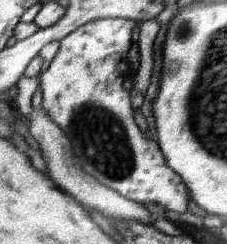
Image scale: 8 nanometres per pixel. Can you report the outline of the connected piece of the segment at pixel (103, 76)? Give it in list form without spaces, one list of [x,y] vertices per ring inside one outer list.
[[[105,17],[103,19],[91,20],[83,25],[77,26],[71,33],[63,36],[59,40],[59,50],[55,54],[55,57],[50,61],[47,69],[40,73],[39,75],[39,87],[42,92],[42,105],[40,109],[44,112],[44,115],[52,122],[55,123],[59,129],[65,133],[65,137],[71,141],[71,148],[75,158],[79,161],[82,169],[91,175],[93,179],[96,179],[99,183],[105,185],[105,187],[110,187],[111,189],[119,192],[123,197],[127,199],[132,199],[133,201],[144,203],[149,201],[154,201],[155,203],[160,203],[163,205],[167,211],[175,212],[178,215],[188,215],[187,205],[189,205],[189,192],[187,186],[180,175],[177,175],[171,167],[167,166],[164,156],[161,154],[158,142],[147,138],[143,131],[139,129],[136,125],[133,117],[133,109],[130,101],[129,91],[123,88],[123,83],[131,77],[129,61],[127,61],[127,53],[129,53],[129,47],[132,44],[131,33],[133,33],[133,27],[136,26],[136,21],[125,18],[109,18]]]

